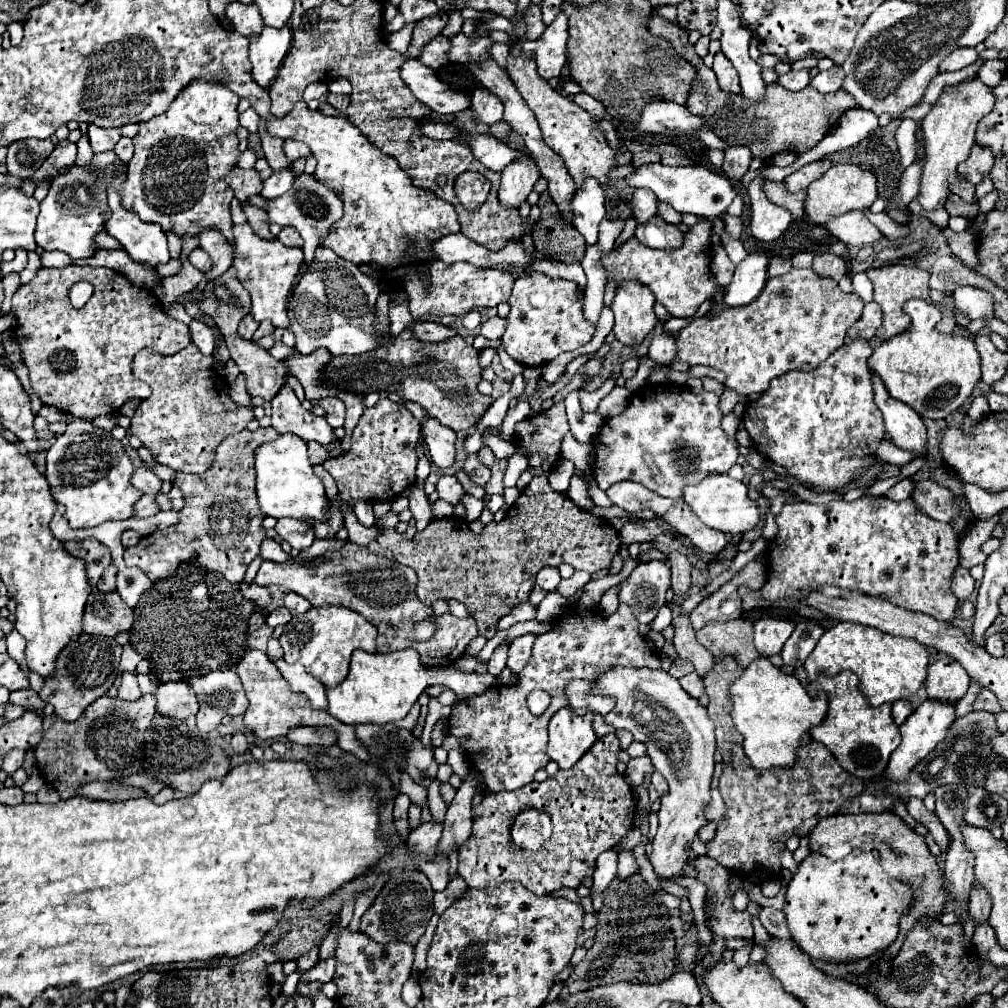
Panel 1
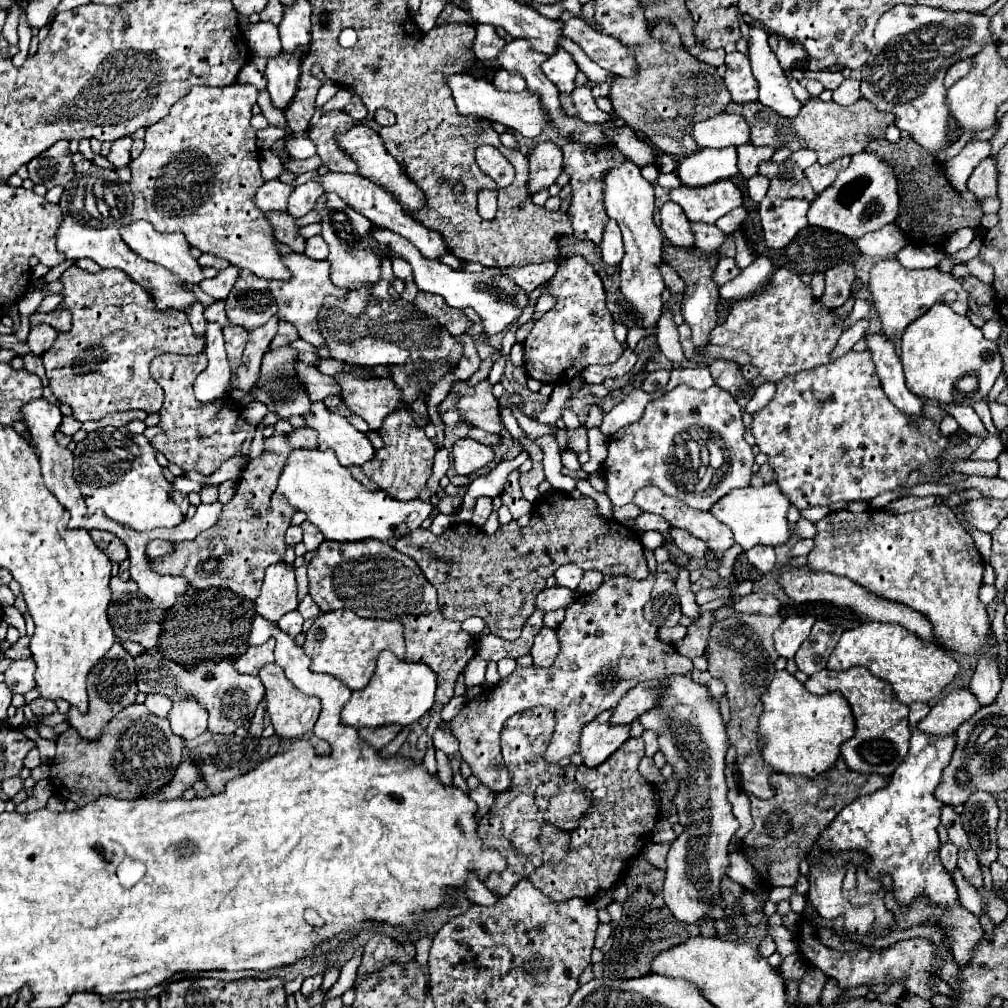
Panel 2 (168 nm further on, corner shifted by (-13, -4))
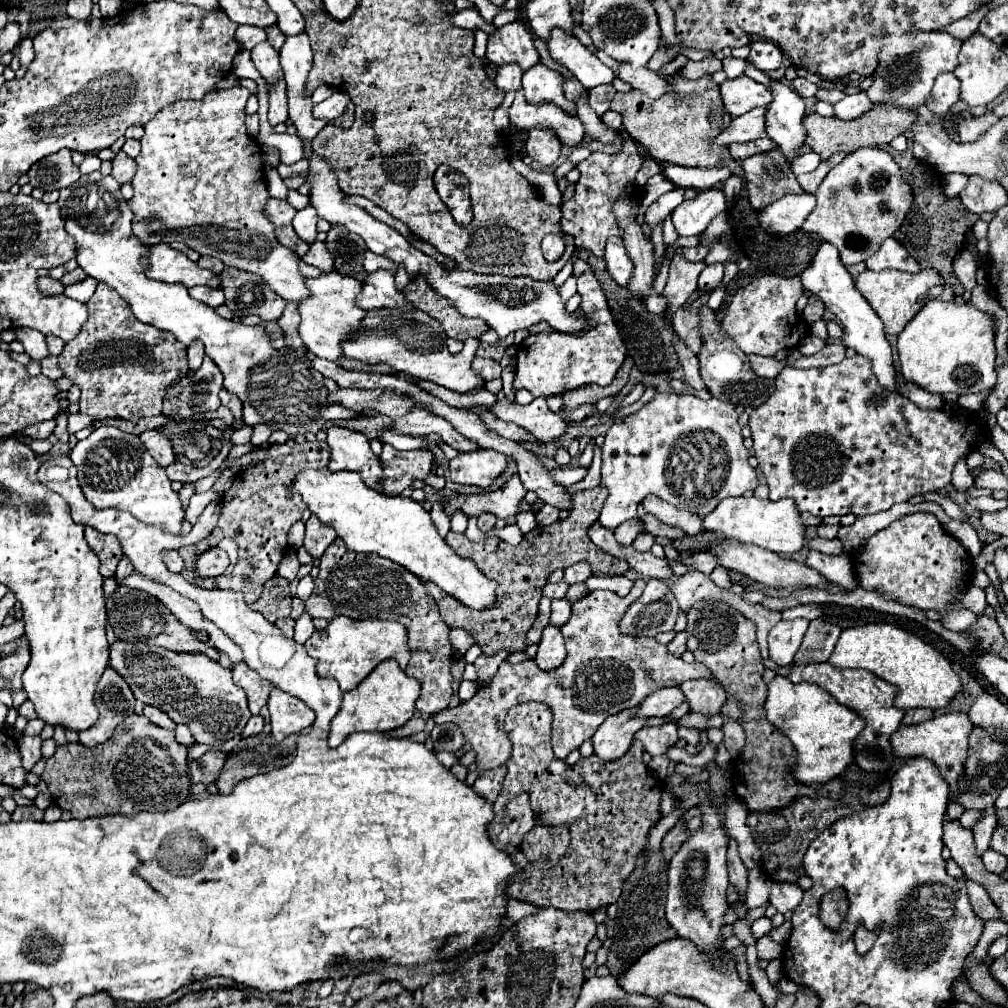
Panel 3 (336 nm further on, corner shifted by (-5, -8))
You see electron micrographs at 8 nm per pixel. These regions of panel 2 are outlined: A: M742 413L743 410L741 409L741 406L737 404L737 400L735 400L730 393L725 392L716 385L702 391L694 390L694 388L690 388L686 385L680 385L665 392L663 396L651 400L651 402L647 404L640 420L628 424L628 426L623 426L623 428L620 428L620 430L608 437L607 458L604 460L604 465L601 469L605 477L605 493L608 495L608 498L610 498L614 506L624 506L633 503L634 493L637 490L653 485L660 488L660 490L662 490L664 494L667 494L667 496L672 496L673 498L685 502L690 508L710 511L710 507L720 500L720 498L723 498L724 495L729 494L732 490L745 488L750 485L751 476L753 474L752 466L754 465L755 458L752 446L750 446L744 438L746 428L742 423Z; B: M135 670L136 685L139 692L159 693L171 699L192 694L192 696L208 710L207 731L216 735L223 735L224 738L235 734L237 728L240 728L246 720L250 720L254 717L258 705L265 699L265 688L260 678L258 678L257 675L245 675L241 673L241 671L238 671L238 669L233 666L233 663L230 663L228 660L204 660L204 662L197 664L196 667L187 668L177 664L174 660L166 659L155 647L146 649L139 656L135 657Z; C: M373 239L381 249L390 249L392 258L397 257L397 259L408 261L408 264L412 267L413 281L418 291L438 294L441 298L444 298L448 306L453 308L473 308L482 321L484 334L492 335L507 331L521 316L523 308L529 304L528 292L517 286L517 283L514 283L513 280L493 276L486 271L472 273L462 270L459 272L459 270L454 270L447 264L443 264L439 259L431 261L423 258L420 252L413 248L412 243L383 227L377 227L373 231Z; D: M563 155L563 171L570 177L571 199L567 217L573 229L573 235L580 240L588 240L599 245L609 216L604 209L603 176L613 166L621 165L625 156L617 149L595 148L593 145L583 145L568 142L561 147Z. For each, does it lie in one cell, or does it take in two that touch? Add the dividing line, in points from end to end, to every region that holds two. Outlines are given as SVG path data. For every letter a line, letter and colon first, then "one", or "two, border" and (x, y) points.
A: one
B: one
C: one
D: one

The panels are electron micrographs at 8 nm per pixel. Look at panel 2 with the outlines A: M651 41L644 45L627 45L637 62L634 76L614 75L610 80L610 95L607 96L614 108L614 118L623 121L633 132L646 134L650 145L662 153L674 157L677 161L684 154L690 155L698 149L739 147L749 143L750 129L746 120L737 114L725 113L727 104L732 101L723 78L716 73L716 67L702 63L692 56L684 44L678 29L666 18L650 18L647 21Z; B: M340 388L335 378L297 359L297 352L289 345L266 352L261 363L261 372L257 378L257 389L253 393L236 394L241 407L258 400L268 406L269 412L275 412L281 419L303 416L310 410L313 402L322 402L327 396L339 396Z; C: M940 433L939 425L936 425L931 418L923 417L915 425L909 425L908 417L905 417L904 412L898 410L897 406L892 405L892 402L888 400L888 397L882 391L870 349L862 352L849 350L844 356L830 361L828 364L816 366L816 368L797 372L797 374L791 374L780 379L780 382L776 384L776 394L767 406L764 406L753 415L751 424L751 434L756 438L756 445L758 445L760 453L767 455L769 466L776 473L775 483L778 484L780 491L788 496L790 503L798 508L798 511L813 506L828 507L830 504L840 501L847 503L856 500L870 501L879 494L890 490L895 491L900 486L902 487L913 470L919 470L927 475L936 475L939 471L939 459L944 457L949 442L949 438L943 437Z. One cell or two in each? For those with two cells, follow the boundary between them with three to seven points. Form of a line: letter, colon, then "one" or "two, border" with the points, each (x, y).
A: two, border (724, 113), (702, 118), (688, 130), (698, 148)
B: two, border (297, 359), (294, 362), (294, 376), (305, 387), (307, 397), (312, 402)
C: one

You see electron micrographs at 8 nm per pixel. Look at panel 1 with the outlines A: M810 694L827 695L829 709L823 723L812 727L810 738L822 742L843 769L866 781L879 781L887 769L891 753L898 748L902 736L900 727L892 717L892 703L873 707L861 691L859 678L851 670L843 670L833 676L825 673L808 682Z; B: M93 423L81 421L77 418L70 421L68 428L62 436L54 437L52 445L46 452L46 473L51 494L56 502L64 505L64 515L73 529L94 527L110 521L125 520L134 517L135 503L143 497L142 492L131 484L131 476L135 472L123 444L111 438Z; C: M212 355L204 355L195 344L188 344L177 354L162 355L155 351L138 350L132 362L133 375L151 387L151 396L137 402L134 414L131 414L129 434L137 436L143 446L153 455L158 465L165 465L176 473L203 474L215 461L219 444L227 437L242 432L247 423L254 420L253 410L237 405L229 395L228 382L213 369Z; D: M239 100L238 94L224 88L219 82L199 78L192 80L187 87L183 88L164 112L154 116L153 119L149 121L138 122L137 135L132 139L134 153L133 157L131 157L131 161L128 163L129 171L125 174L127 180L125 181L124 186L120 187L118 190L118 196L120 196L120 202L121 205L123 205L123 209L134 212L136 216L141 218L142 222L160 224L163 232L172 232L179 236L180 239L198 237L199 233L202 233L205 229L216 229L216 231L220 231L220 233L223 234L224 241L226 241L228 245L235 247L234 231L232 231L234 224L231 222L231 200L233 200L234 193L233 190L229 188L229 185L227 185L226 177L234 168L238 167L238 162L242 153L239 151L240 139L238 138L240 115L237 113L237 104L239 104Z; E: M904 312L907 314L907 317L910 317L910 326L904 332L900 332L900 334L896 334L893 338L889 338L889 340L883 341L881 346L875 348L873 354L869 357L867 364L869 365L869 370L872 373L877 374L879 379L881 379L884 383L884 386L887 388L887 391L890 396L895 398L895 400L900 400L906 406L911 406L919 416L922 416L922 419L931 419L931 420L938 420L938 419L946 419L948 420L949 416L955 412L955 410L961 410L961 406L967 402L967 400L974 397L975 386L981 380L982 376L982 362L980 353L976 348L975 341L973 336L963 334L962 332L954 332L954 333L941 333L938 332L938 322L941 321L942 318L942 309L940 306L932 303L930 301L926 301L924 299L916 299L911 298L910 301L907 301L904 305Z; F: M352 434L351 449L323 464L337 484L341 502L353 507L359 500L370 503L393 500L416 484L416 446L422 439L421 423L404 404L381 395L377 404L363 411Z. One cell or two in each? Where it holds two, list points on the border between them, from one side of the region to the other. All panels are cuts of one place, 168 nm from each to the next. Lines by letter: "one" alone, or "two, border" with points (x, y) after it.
A: one
B: one
C: one
D: one
E: one
F: one

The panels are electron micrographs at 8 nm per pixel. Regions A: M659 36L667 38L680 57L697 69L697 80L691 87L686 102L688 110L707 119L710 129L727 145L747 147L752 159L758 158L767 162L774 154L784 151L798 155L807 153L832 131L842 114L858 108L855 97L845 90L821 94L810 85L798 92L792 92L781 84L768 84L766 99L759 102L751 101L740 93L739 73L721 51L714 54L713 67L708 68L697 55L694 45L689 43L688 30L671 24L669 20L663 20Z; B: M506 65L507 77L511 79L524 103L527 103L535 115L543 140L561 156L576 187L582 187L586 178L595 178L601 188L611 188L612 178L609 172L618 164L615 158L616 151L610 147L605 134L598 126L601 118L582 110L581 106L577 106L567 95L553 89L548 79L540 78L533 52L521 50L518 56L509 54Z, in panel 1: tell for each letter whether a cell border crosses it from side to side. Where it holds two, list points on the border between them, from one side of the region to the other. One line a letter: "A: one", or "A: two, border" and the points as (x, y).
A: two, border (712, 68), (717, 84), (722, 89), (739, 93)
B: one

